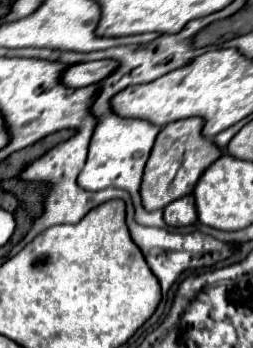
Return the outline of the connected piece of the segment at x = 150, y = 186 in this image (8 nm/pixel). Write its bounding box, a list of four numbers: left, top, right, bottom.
[141,118,223,210]

